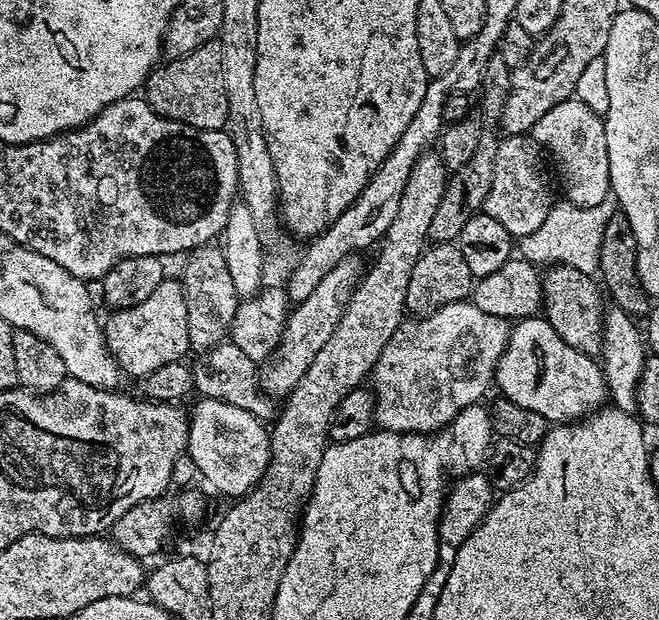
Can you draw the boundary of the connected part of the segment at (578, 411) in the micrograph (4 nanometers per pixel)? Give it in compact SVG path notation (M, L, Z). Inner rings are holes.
M540 314L511 325L508 345L494 373L494 384L497 389L500 387L503 399L535 410L553 425L582 420L609 399L603 367L586 353L566 346L558 330Z

